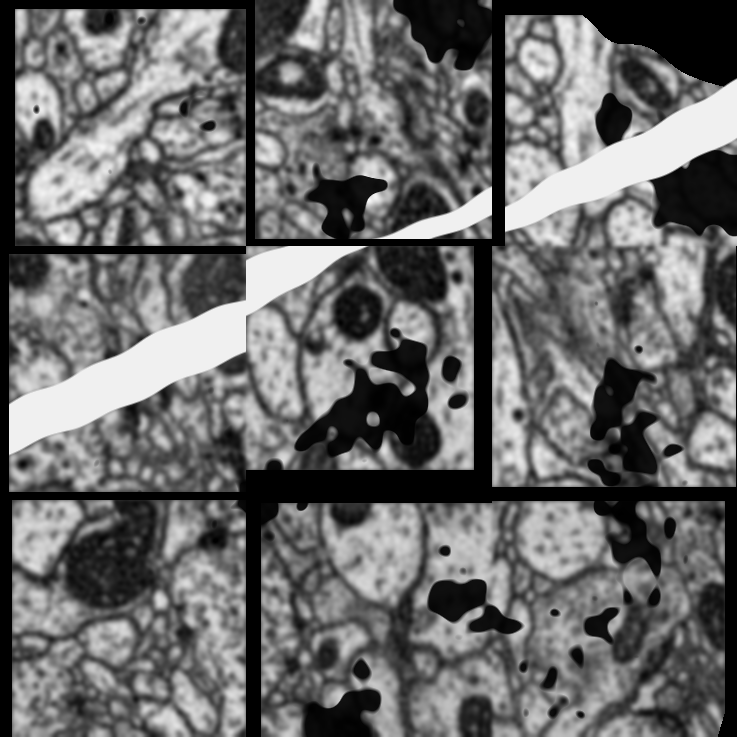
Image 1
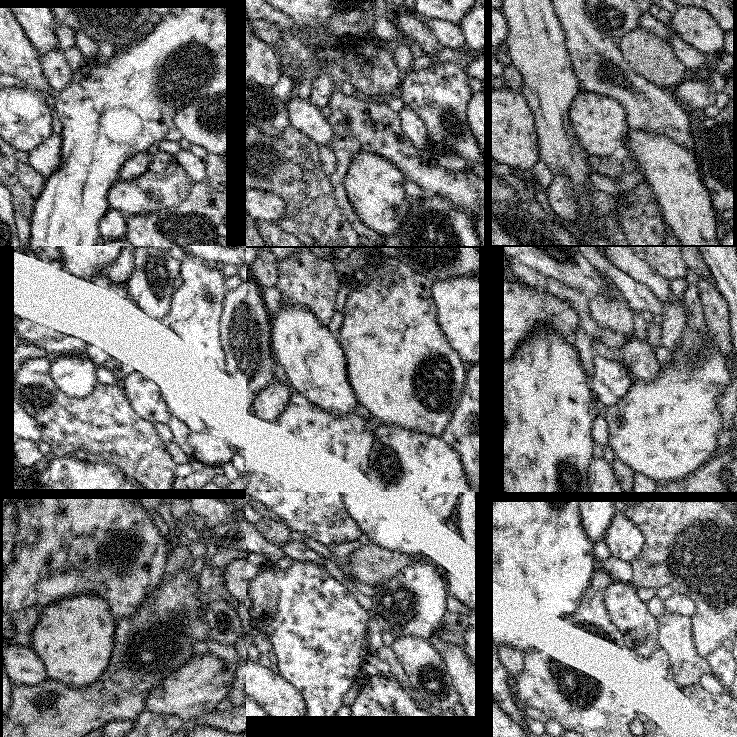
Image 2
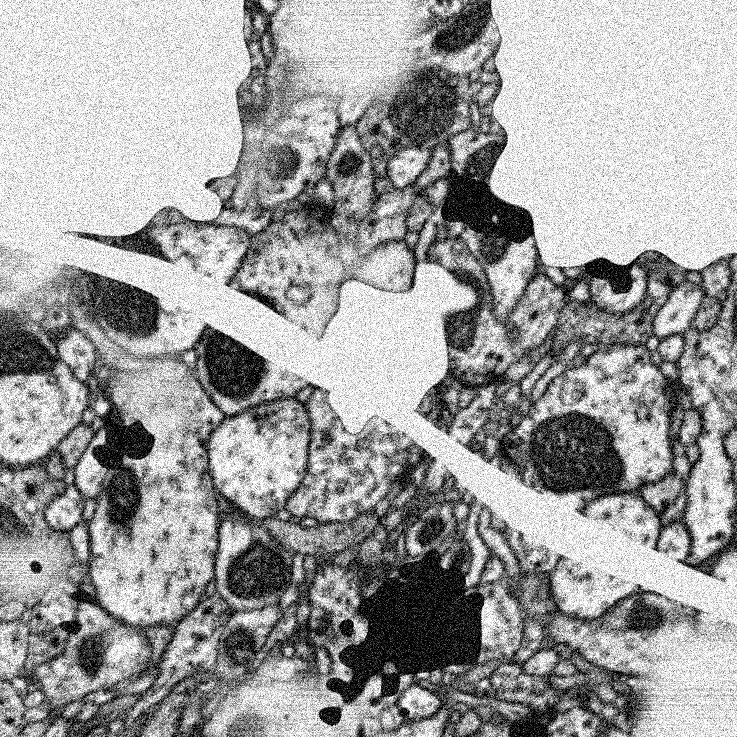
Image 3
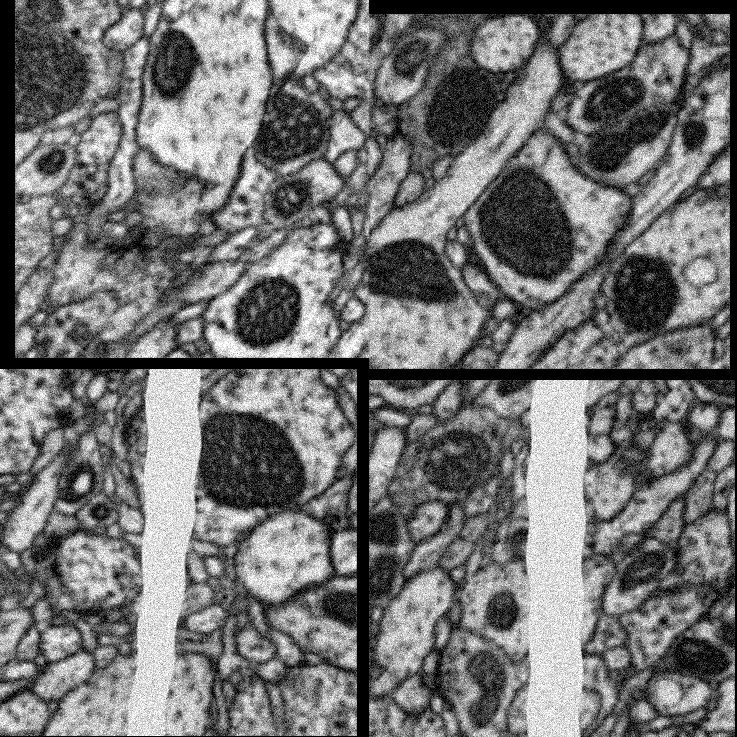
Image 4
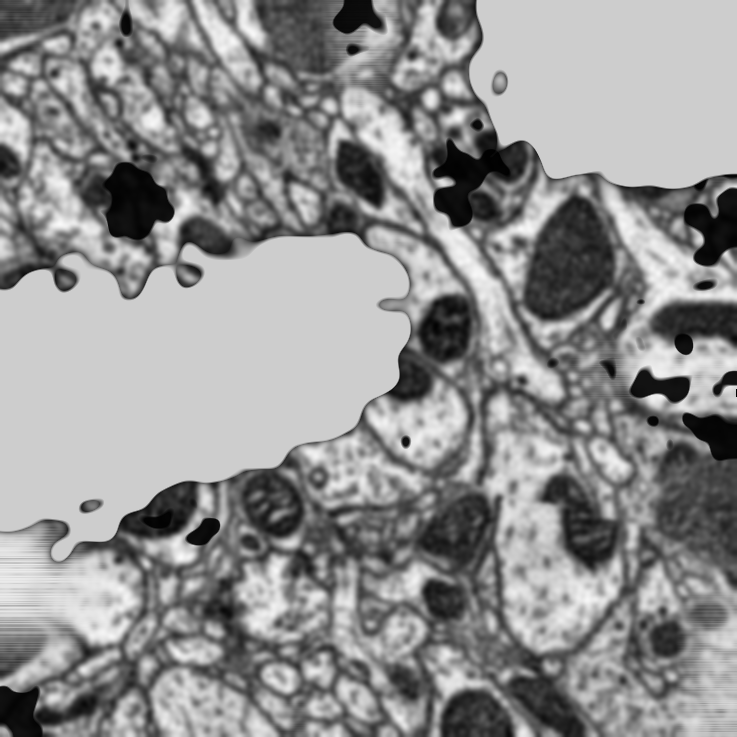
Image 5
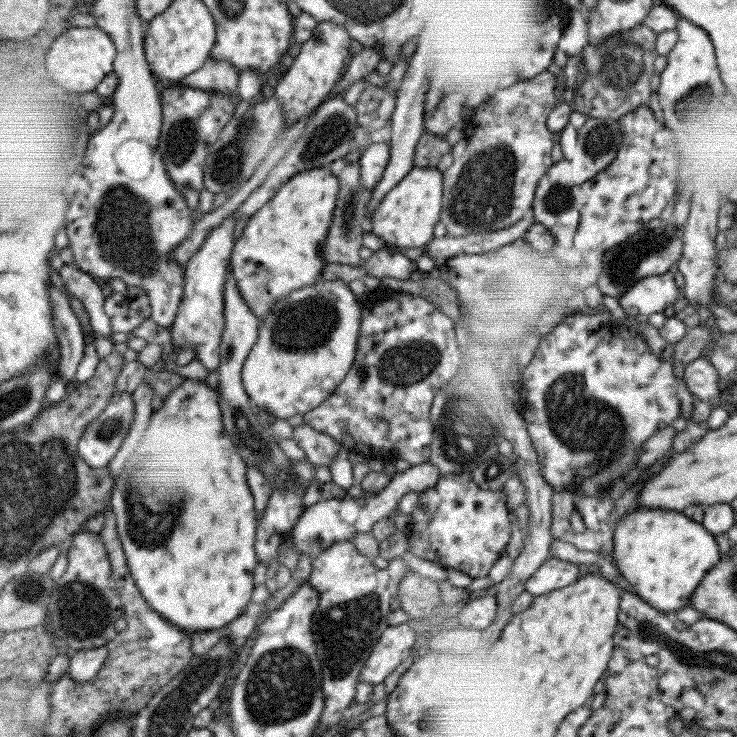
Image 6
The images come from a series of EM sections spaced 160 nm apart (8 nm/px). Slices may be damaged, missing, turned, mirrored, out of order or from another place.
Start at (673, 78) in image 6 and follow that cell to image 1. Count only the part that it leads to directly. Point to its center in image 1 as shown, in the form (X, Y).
(33, 101)

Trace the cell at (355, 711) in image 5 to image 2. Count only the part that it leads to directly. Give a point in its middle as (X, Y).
(273, 693)

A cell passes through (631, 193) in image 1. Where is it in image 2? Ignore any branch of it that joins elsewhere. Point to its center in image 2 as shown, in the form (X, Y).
(600, 68)

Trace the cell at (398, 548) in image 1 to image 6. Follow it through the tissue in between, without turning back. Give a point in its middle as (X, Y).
(305, 350)

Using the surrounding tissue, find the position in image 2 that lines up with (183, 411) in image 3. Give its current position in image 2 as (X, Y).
(509, 424)

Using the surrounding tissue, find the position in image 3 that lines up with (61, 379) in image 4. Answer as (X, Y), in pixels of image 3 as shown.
(437, 392)

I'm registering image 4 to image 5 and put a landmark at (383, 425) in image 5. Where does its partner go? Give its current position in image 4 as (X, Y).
(343, 16)

